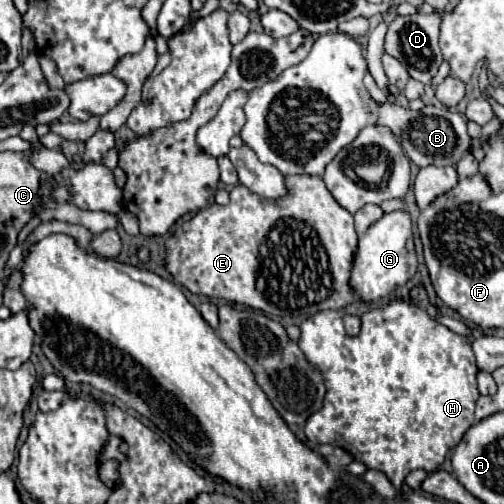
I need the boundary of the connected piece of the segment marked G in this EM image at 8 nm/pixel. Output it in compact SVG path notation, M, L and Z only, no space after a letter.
M408 212L384 214L376 224L368 228L364 238L358 238L358 250L352 262L350 286L358 300L376 302L388 298L398 286L404 286L416 274L416 252L414 236Z

